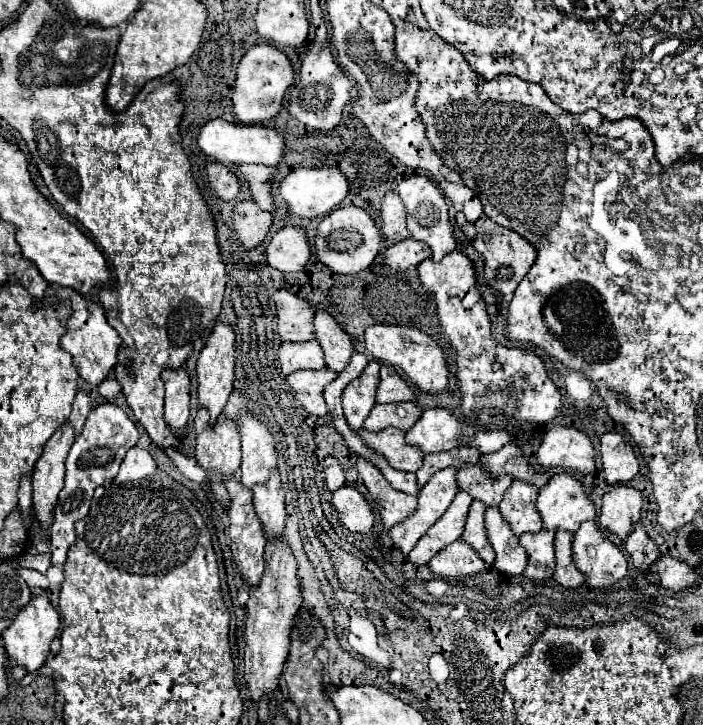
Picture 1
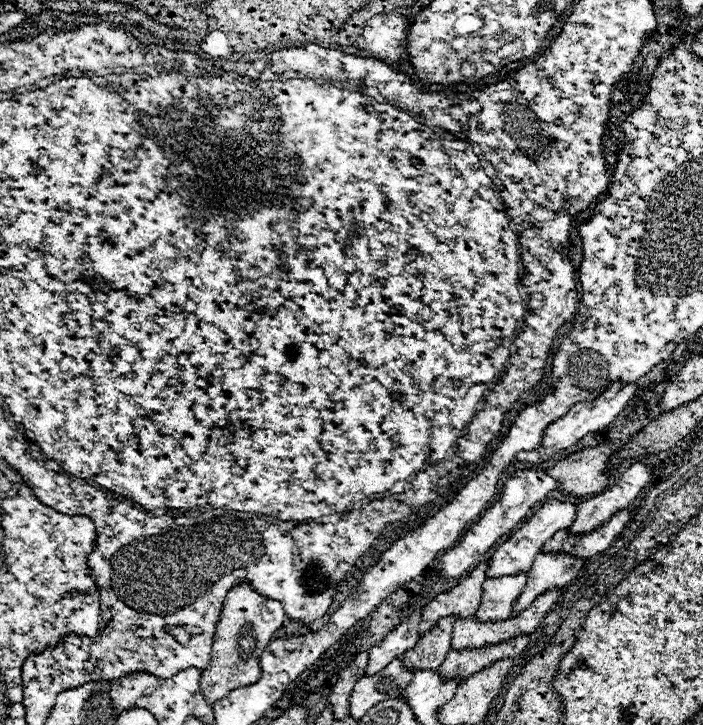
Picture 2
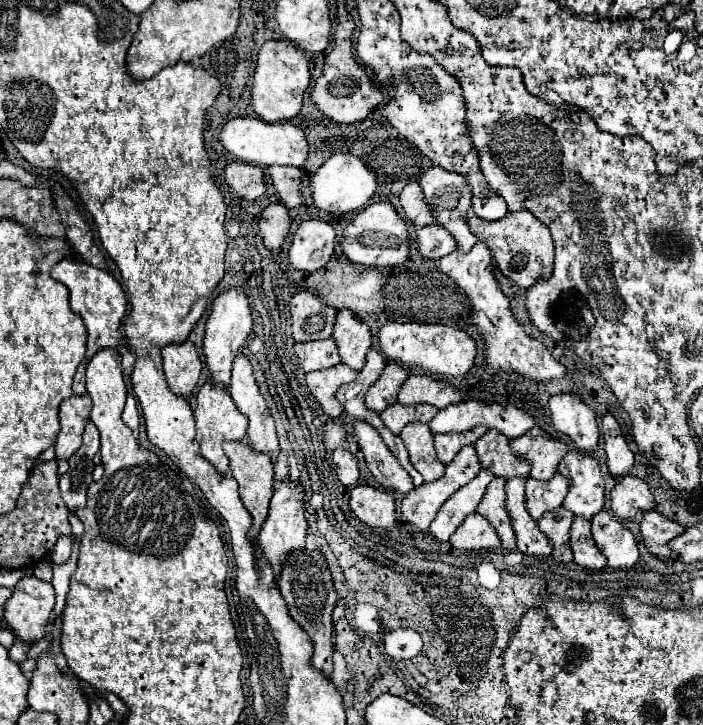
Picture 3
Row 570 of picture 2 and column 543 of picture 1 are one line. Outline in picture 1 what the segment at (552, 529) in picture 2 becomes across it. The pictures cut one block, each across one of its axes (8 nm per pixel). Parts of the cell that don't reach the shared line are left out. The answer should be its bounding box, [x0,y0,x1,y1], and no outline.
[538,472,596,532]

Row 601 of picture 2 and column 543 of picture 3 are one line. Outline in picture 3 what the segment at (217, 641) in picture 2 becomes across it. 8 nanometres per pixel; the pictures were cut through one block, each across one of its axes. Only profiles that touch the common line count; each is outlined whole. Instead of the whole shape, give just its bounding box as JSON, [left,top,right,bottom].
[468,210,554,290]

